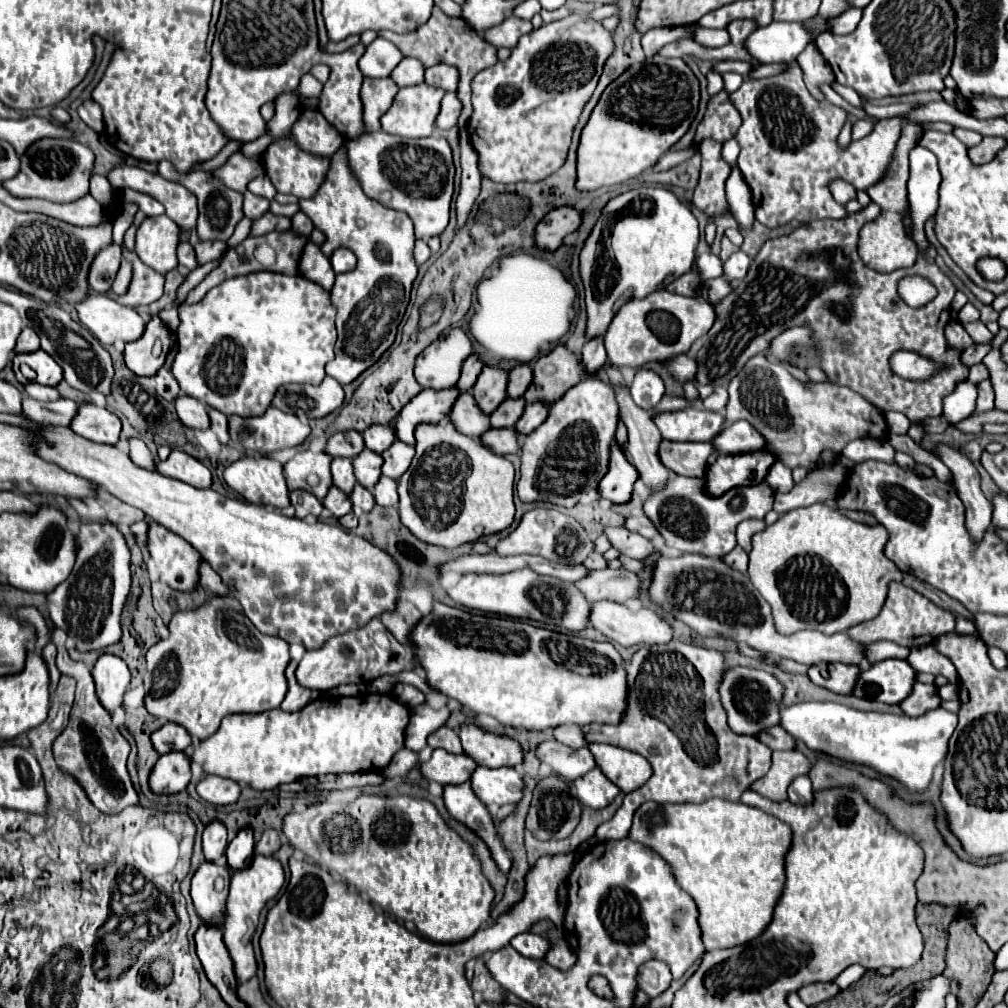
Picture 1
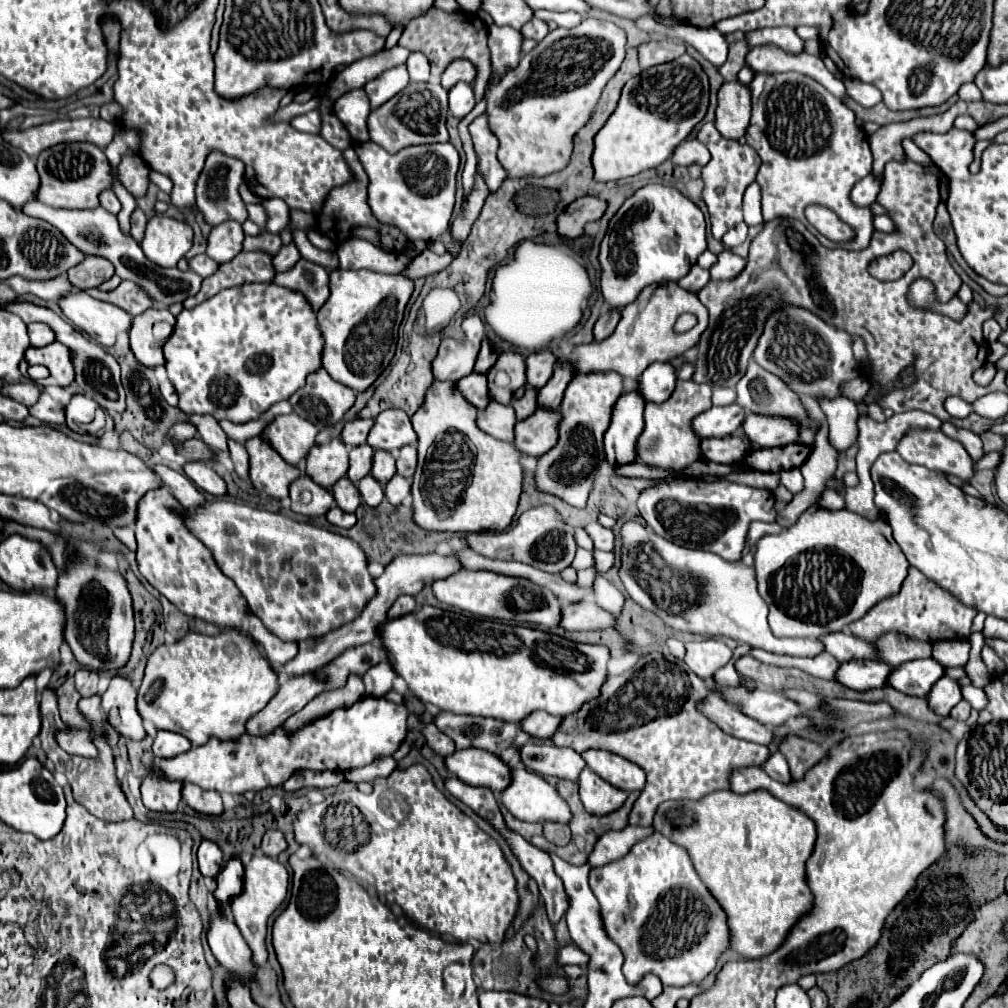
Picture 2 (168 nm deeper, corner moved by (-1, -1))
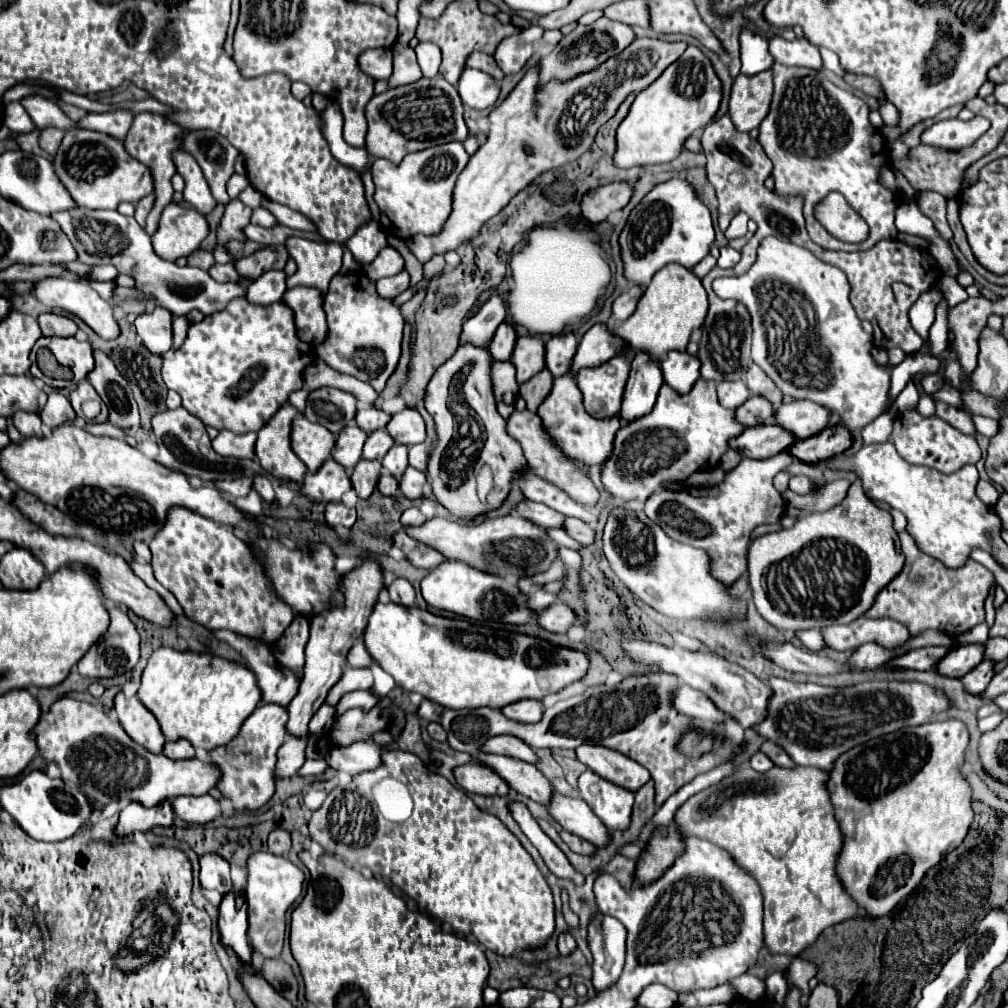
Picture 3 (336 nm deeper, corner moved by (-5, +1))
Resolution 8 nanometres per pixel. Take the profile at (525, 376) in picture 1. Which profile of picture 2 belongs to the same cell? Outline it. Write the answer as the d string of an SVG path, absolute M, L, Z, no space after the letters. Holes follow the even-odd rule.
M549 350L537 352L527 356L525 366L527 366L527 386L535 386L541 388L547 384L547 380L553 374L553 364L555 364L555 354Z

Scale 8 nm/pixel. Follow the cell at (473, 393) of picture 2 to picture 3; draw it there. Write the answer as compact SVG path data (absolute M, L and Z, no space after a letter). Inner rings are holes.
M509 360L495 362L491 368L491 378L493 378L497 410L505 420L509 420L511 412L515 410L515 400L517 400L517 392L519 392L519 384L515 380L515 366Z

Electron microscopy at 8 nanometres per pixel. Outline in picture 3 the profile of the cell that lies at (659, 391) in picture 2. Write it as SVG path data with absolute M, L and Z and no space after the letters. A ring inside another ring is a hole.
M667 352L667 356L661 360L665 382L683 394L693 388L695 380L699 378L699 368L701 362L697 356L691 356L687 352Z

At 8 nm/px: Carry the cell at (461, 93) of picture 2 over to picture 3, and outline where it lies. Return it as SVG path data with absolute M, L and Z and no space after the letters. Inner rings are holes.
M467 68L457 84L459 96L465 106L471 108L489 108L497 102L501 86L493 76L487 76L487 72L479 72L475 68Z

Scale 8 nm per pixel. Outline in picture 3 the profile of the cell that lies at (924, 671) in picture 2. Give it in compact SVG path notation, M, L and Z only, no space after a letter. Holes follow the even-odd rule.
M965 644L965 646L953 648L937 664L937 672L945 674L945 676L961 678L967 672L971 672L971 668L975 668L977 664L981 664L983 654L985 654L985 644Z

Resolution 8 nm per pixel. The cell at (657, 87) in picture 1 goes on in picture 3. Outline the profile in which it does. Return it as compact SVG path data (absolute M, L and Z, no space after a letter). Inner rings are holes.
M689 46L685 54L655 80L655 84L637 94L627 118L617 130L615 166L631 168L675 160L693 130L705 128L715 118L721 98L721 80L709 58L697 46Z

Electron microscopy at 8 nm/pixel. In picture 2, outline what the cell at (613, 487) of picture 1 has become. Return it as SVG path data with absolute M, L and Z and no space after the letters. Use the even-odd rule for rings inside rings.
M637 392L617 400L611 424L605 432L605 454L609 466L625 466L635 462L635 440L643 430L645 402Z

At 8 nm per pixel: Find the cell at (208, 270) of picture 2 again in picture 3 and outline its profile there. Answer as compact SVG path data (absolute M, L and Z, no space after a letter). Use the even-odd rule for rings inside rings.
M215 264L209 274L217 280L217 282L239 282L239 274L235 270L233 264Z

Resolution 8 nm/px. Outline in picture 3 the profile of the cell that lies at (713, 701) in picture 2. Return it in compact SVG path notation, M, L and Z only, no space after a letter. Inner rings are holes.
M681 684L679 690L675 690L671 704L675 704L675 710L679 714L689 716L689 718L701 718L707 724L719 724L725 720L723 712L719 712L705 694L697 692L685 684Z

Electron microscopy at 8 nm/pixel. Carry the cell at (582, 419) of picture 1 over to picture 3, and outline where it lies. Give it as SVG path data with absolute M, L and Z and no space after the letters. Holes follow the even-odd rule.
M617 356L597 368L581 368L577 382L583 392L585 410L595 418L611 418L619 412L631 358Z

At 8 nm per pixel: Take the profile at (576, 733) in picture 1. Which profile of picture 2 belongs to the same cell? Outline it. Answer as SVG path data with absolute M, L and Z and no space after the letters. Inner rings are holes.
M533 712L523 722L523 730L541 740L551 740L551 734L555 734L557 728L559 728L559 720L547 712Z

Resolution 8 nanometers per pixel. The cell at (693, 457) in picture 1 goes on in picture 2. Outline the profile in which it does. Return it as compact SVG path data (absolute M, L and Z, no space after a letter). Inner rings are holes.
M727 436L727 438L707 438L701 440L701 458L717 464L735 464L749 450L751 444L743 436Z

